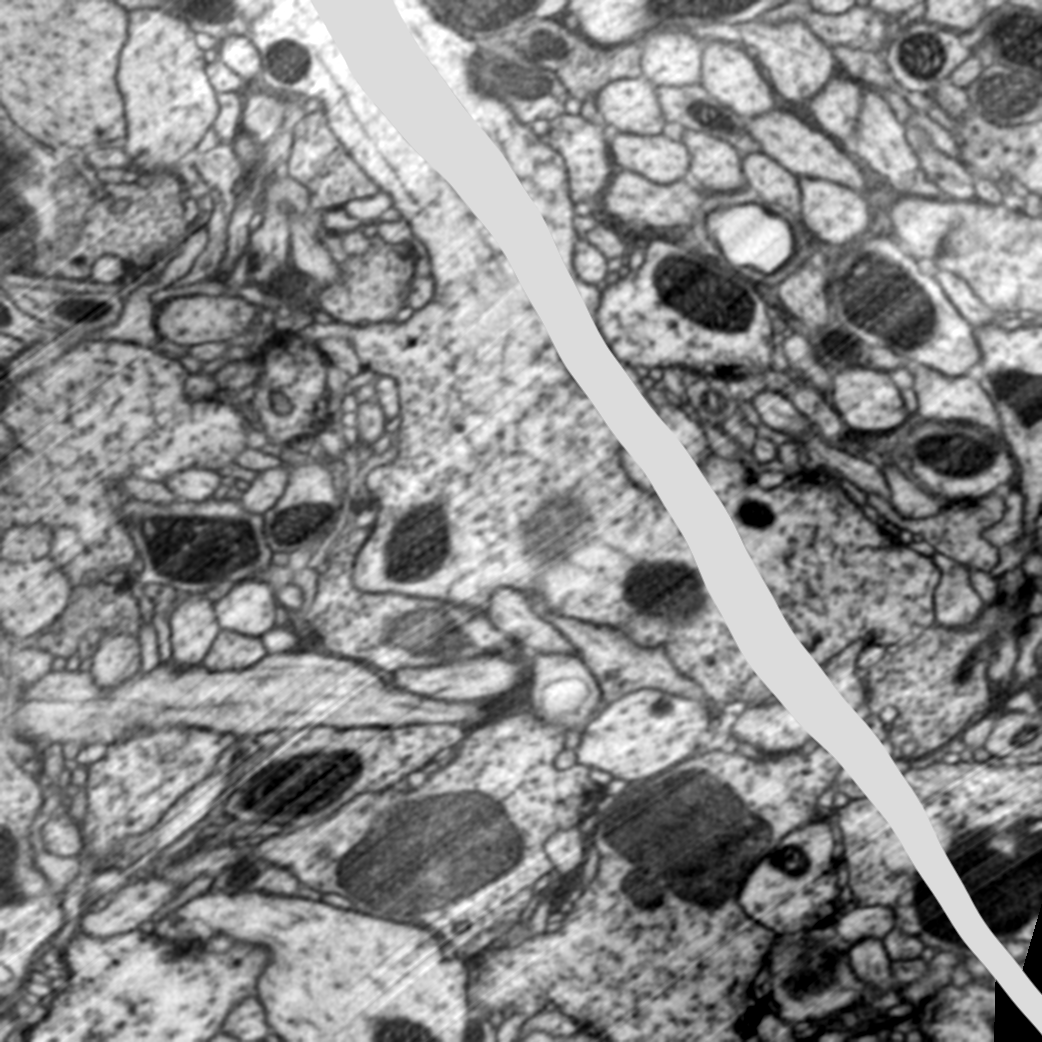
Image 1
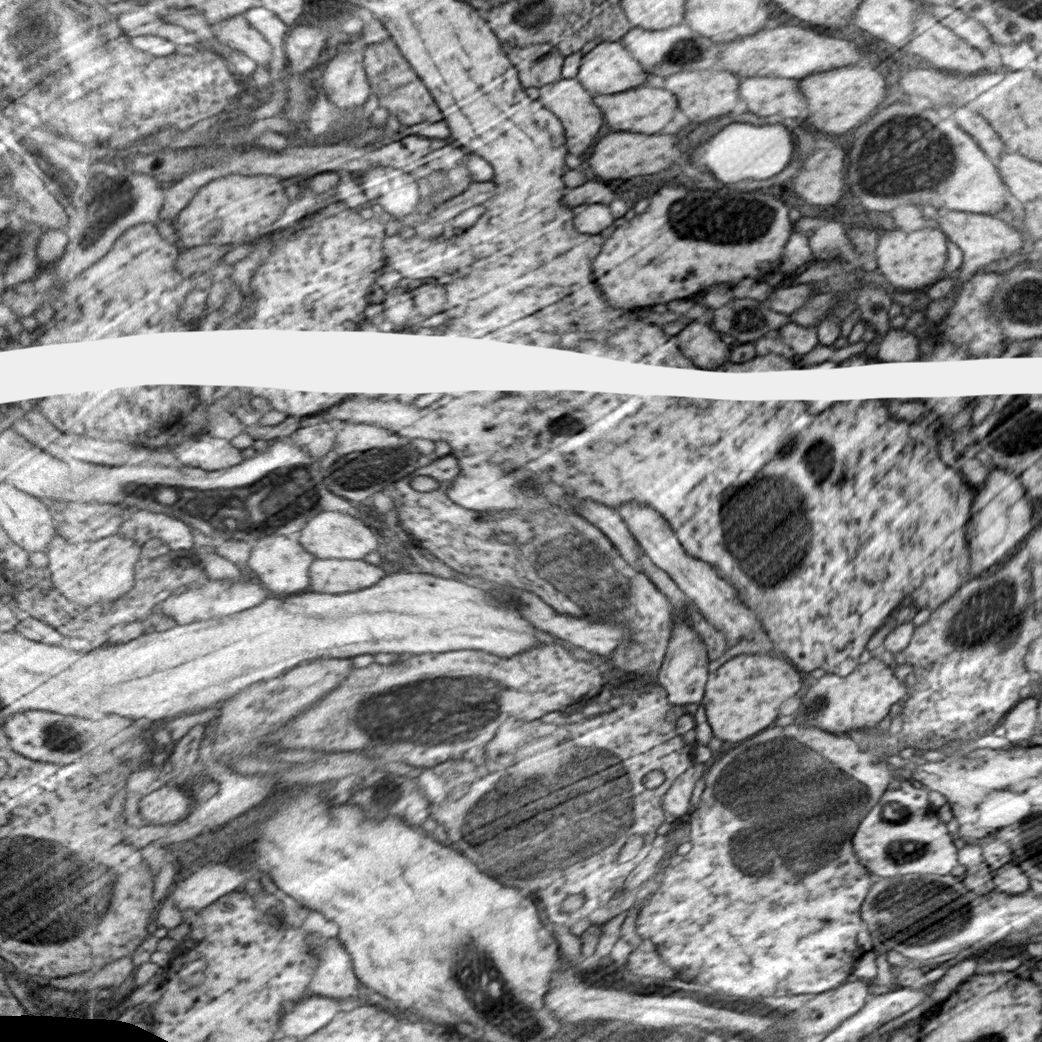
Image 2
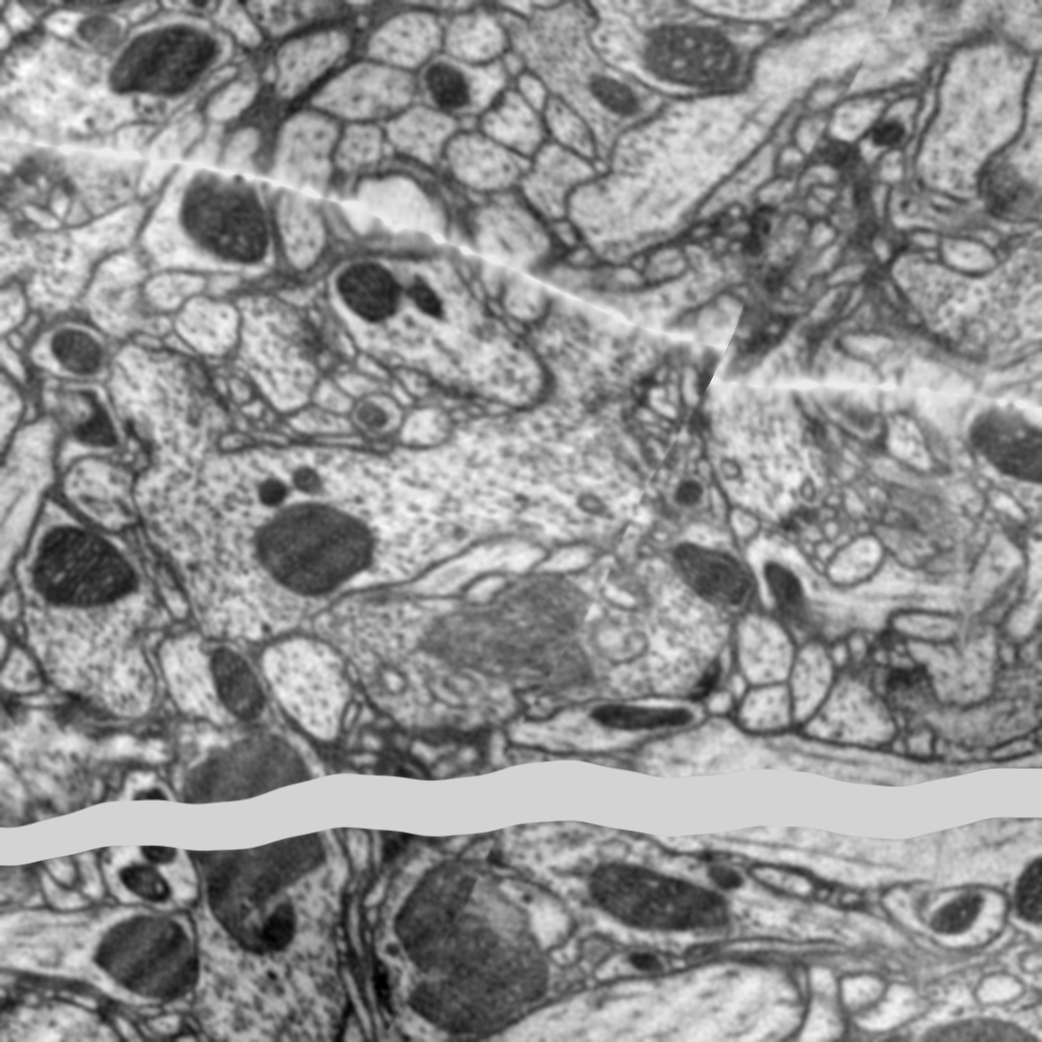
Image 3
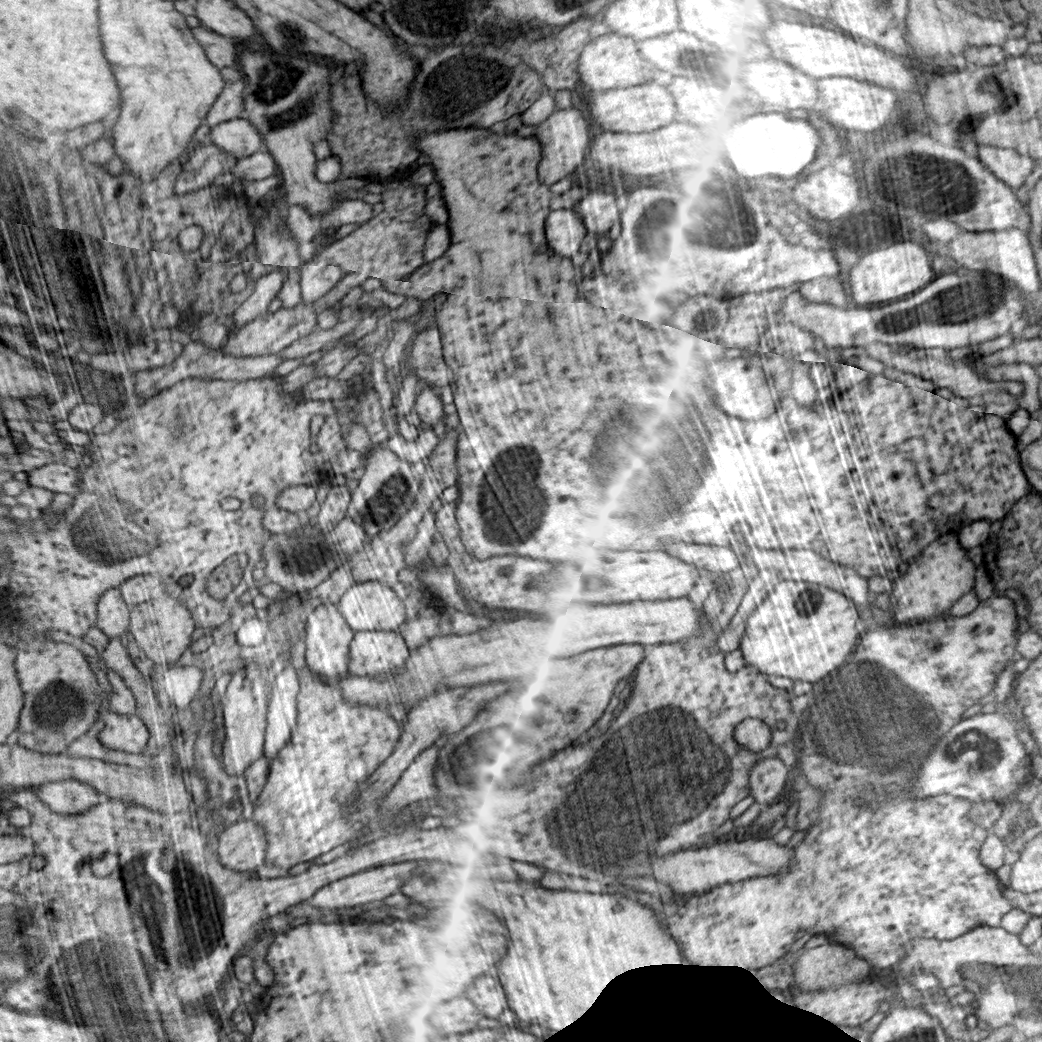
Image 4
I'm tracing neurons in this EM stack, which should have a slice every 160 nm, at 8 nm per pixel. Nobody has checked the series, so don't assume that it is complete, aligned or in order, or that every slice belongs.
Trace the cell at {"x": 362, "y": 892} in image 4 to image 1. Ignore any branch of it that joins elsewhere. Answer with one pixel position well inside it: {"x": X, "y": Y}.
{"x": 136, "y": 905}

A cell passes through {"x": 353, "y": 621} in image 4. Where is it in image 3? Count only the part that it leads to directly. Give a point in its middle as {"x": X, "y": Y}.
{"x": 762, "y": 652}

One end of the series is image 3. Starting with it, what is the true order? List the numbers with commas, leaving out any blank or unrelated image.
3, 2, 1, 4

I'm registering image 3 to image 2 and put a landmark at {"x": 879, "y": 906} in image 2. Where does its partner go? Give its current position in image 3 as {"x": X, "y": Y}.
{"x": 177, "y": 957}

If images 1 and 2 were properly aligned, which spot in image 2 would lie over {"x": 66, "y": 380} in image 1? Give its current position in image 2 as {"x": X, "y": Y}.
{"x": 91, "y": 289}

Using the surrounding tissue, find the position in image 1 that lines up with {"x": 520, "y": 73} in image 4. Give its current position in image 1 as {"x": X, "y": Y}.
{"x": 559, "y": 81}

